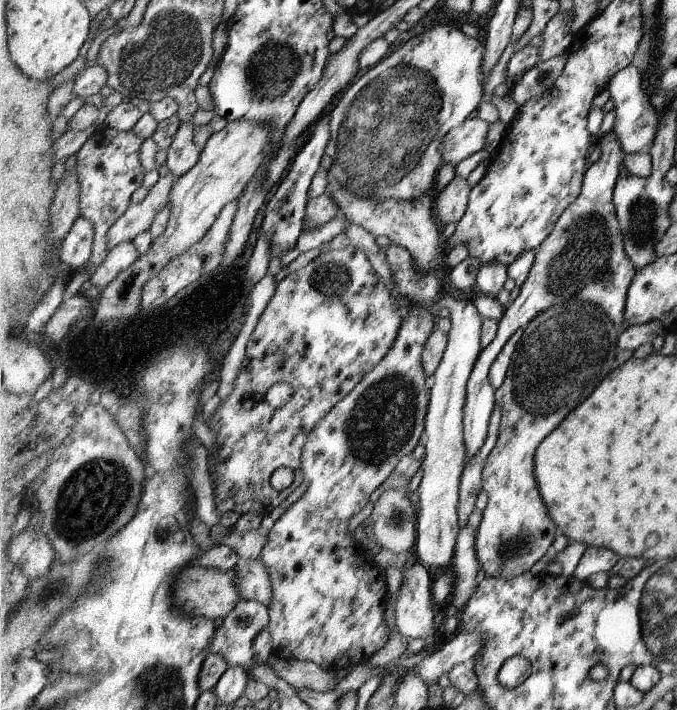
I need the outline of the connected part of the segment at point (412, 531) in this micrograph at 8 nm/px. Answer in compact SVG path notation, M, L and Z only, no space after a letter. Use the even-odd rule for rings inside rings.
M384 491L373 504L374 538L392 552L410 552L418 540L416 514L406 492Z

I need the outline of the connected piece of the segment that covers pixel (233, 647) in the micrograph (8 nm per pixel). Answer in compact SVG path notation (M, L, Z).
M240 599L212 638L210 655L222 655L230 667L244 667L252 676L258 676L258 666L250 666L254 658L253 642L268 623L269 612L265 604Z

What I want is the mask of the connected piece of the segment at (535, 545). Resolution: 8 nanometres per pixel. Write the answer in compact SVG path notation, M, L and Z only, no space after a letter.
M573 299L539 314L524 328L517 342L506 378L502 386L495 389L495 404L501 406L499 433L497 443L487 456L480 474L483 489L489 498L480 525L475 530L475 553L481 566L481 576L520 576L526 572L526 568L532 568L552 546L556 523L550 518L547 506L538 492L535 452L542 440L560 424L560 420L564 420L564 414L572 412L574 406L592 394L592 390L600 384L600 372L604 380L614 368L616 340L619 338L613 320L608 322L608 317L599 306Z

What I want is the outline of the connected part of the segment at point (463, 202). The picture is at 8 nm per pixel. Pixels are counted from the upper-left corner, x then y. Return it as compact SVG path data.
M455 176L436 197L436 216L442 224L458 222L466 212L471 186L466 179Z

